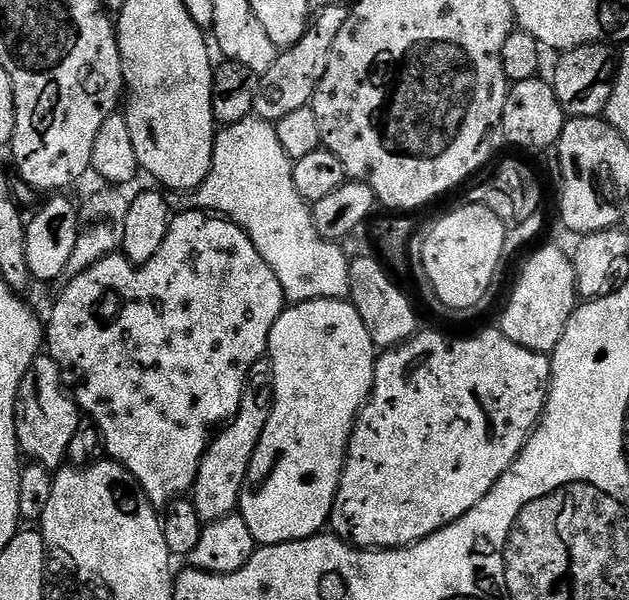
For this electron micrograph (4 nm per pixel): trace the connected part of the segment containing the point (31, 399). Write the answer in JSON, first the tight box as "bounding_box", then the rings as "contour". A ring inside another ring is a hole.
{"bounding_box":[17,356,83,471],"contour":[[[37,356],[31,367],[27,367],[27,375],[23,375],[17,392],[17,448],[30,462],[56,471],[66,464],[71,439],[82,420],[83,414],[66,389],[55,359]]]}

